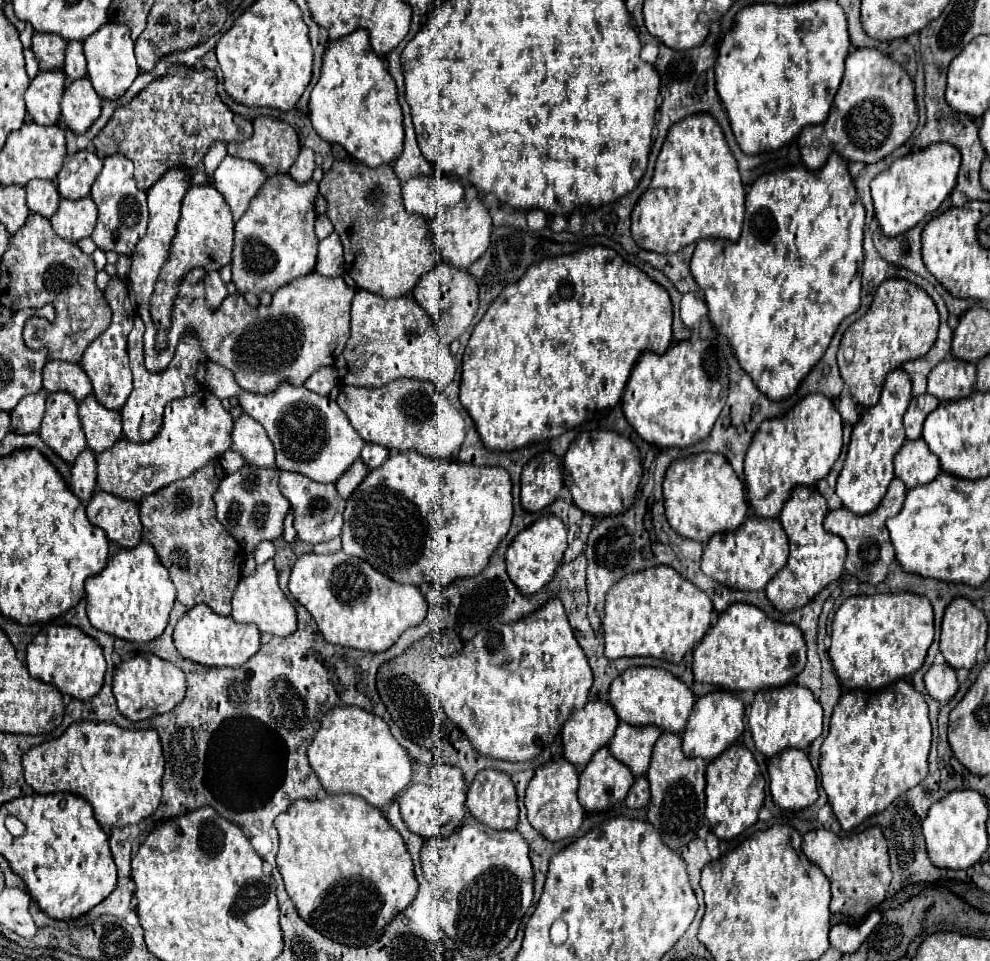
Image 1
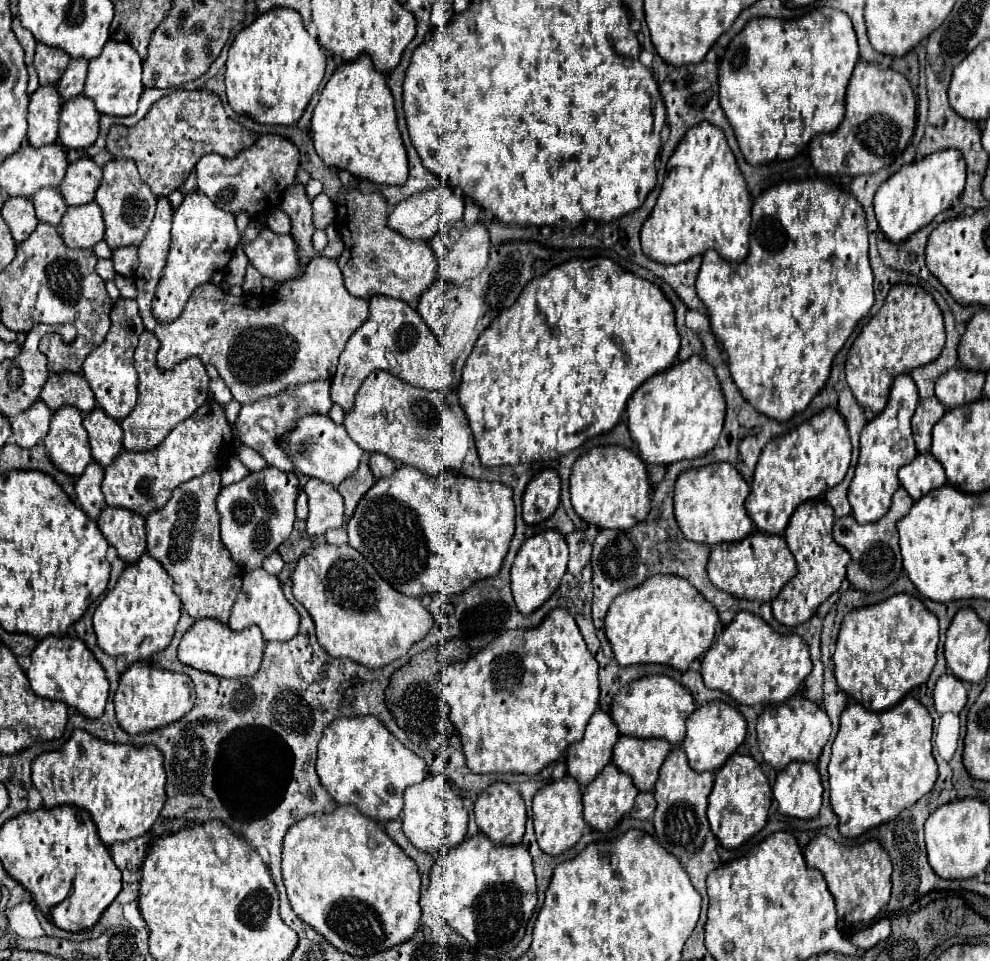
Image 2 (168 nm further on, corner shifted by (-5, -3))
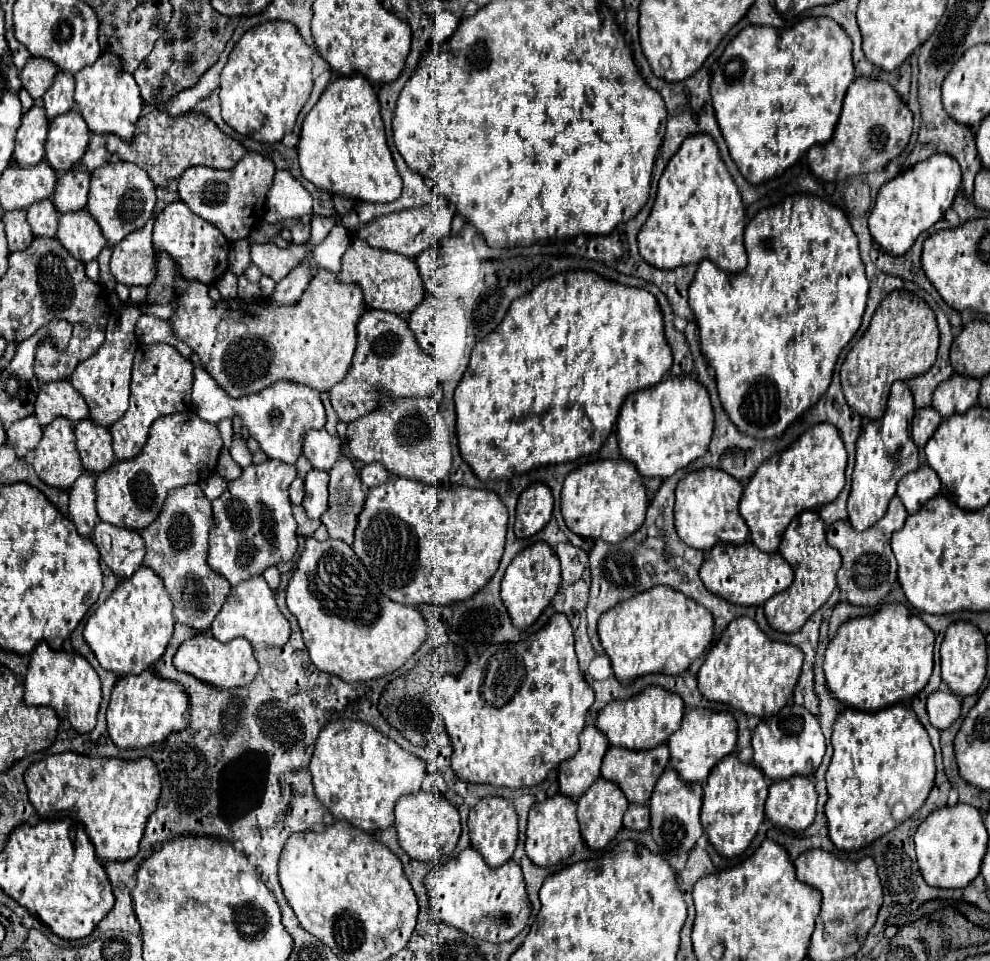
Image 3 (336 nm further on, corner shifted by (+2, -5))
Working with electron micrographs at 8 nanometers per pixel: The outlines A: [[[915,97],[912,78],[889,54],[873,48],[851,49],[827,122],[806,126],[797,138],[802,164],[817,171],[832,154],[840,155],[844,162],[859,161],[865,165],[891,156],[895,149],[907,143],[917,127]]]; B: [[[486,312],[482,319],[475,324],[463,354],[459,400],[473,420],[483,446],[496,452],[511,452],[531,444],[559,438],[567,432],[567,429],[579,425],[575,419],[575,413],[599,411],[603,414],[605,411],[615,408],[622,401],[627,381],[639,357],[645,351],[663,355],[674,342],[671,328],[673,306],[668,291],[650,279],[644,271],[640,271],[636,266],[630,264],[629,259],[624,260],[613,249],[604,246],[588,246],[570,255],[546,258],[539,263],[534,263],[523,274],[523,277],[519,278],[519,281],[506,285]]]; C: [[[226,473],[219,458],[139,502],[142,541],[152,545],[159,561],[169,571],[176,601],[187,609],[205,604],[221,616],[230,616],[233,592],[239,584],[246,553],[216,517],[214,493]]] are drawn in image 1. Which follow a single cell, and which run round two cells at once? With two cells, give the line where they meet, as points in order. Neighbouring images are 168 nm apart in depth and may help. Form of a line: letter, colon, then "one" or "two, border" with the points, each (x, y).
A: one
B: one
C: one

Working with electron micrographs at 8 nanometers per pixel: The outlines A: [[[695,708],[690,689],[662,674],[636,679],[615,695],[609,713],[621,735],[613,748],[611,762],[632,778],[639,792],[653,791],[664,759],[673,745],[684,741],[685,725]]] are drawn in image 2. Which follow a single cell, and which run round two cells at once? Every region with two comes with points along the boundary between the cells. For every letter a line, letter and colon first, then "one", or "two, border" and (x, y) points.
A: two, border (621, 735), (659, 737), (672, 745)

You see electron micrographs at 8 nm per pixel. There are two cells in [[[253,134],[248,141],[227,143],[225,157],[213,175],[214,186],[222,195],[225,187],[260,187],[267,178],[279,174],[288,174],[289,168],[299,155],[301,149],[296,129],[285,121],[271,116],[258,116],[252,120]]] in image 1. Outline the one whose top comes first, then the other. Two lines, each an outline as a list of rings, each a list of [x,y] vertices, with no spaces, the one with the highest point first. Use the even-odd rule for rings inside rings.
[[[258,116],[252,120],[252,124],[252,137],[248,141],[227,143],[227,155],[259,165],[267,178],[288,174],[289,168],[292,167],[301,149],[296,129],[285,121],[274,119],[271,116]]]
[[[226,155],[213,175],[214,186],[222,195],[225,187],[260,187],[267,181],[265,172],[251,161]]]

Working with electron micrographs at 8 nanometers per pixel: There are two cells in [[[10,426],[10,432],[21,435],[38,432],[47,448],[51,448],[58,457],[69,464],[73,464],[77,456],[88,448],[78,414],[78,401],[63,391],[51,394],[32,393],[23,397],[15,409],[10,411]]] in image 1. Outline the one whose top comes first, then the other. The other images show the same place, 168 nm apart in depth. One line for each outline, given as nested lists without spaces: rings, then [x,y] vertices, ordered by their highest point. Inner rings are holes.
[[[63,391],[47,394],[38,434],[47,448],[69,464],[73,464],[77,456],[88,448],[78,414],[78,401]]]
[[[46,392],[23,397],[10,411],[10,432],[29,435],[38,432],[46,409]]]

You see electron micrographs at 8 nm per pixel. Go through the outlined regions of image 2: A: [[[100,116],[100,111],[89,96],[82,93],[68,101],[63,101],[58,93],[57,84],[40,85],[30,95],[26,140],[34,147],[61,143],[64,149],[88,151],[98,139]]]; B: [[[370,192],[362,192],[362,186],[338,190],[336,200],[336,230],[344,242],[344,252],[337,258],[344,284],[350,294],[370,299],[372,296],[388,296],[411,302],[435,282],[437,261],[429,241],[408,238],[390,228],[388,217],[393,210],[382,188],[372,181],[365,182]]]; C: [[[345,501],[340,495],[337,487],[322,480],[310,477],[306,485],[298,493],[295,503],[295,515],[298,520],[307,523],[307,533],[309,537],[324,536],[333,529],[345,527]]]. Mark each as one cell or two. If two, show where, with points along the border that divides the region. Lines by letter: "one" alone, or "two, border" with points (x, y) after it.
A: two, border (63, 101), (58, 116), (57, 142)
B: one
C: two, border (302, 490), (308, 508), (306, 520)

